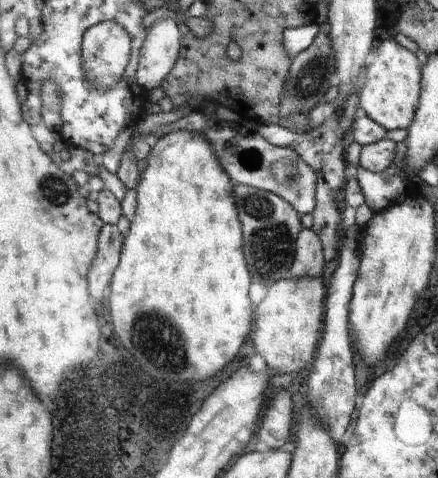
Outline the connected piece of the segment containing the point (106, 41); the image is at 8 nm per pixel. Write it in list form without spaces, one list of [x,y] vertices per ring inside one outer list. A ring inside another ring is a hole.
[[[101,22],[90,27],[81,46],[87,78],[97,88],[111,88],[127,70],[131,57],[131,40],[120,25]]]

